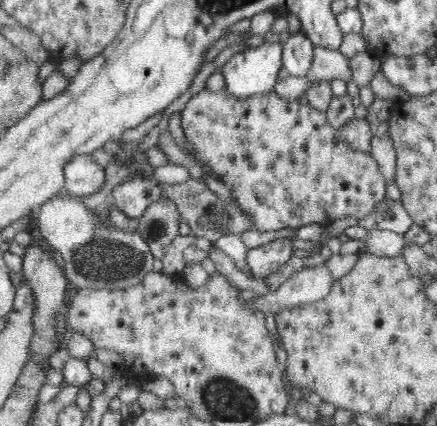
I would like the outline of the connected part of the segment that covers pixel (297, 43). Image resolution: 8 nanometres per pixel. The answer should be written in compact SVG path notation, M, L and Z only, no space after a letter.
M302 33L290 36L282 45L282 66L290 76L304 76L313 63L312 41Z

